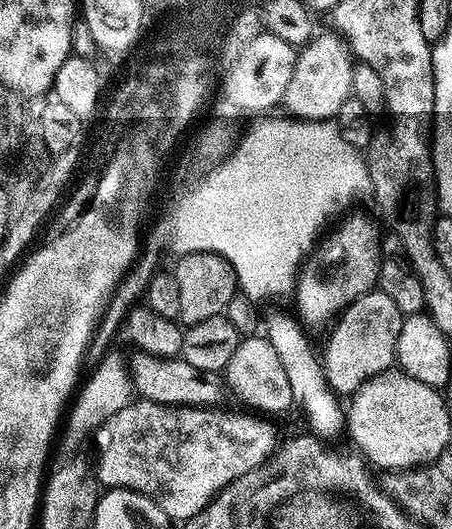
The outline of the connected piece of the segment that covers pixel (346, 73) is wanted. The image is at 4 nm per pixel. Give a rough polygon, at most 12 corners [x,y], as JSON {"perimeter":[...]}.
{"perimeter":[[336,33],[296,53],[282,109],[325,122],[352,97],[353,55]]}

